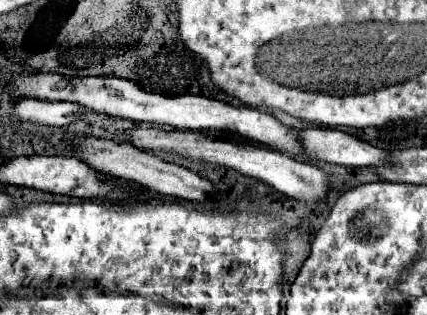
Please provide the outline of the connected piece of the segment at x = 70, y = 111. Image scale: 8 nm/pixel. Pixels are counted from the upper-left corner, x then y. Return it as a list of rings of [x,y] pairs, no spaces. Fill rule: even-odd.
[[[19,99],[15,103],[15,115],[23,121],[37,121],[43,125],[65,127],[71,125],[87,109],[67,101],[43,101],[43,99]]]

